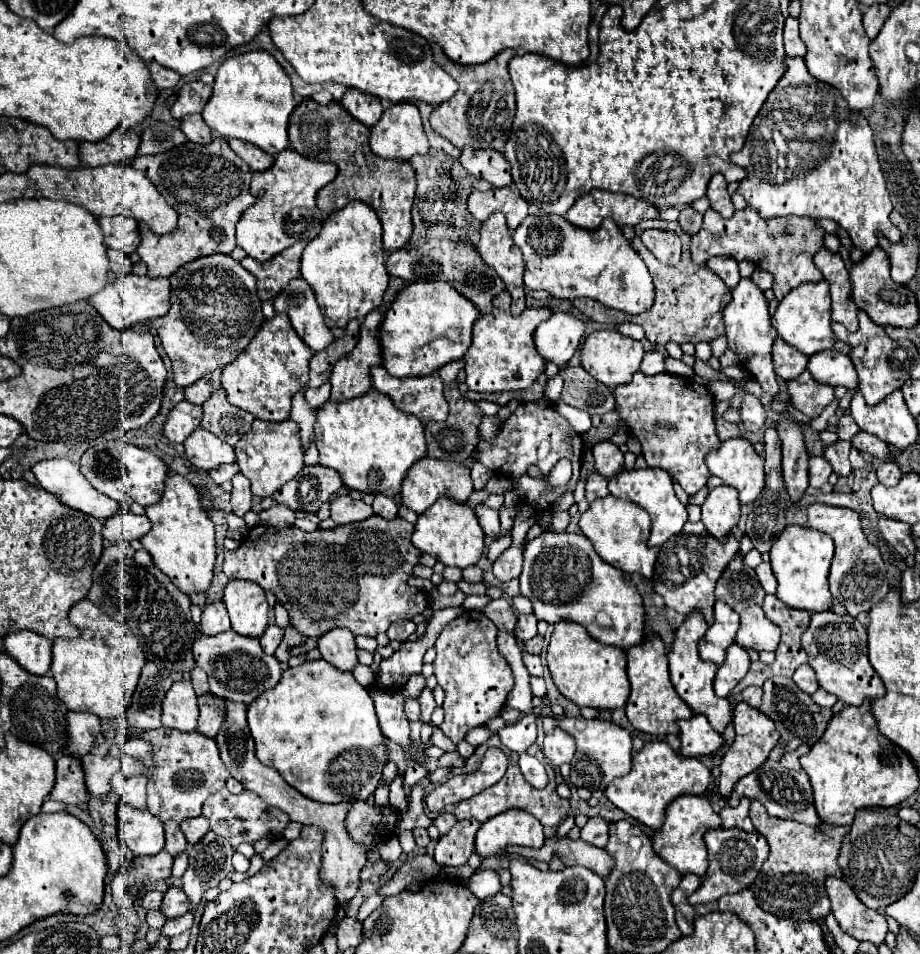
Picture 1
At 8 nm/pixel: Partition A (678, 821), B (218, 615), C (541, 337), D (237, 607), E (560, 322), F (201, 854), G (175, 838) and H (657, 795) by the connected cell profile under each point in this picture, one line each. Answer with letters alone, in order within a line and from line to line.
A
B
C E
D
F
G
H

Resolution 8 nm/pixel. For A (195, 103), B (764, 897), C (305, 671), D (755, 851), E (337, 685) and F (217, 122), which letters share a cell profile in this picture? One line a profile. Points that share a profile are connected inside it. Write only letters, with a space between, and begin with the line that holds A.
A
B
C E
D
F

